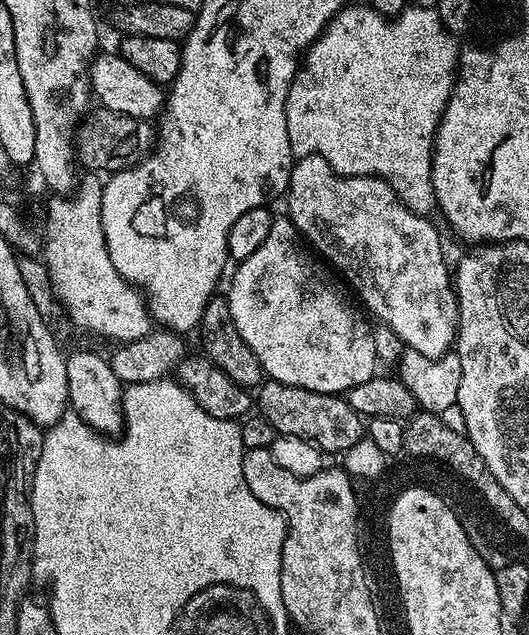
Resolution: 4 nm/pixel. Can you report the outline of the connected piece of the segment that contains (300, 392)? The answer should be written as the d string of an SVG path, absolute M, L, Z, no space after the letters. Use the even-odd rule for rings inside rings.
M268 378L259 385L260 400L258 396L258 412L264 417L264 420L270 425L273 433L280 432L285 438L291 438L294 434L314 434L314 438L322 440L324 444L328 444L328 432L332 430L332 438L340 440L340 442L350 442L356 433L356 424L354 418L350 416L350 410L347 399L340 404L336 404L336 410L332 410L332 422L330 422L330 414L328 414L328 397L331 393L315 392L314 390L306 390L298 386L290 386L283 384L277 380ZM332 424L332 428L328 426Z

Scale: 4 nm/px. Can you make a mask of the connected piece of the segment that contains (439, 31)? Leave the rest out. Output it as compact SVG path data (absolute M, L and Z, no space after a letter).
M349 3L348 7L338 12L336 17L324 27L324 31L316 41L306 49L306 55L297 67L296 76L288 88L286 130L293 157L320 156L339 176L376 176L379 180L385 180L395 190L396 196L411 212L417 212L419 216L431 217L437 211L436 196L432 192L432 145L436 142L436 131L452 93L452 85L456 82L458 67L458 47L456 48L455 42L451 39L455 40L444 27L444 22L436 8L409 6L400 15L389 18L379 16L367 3Z

